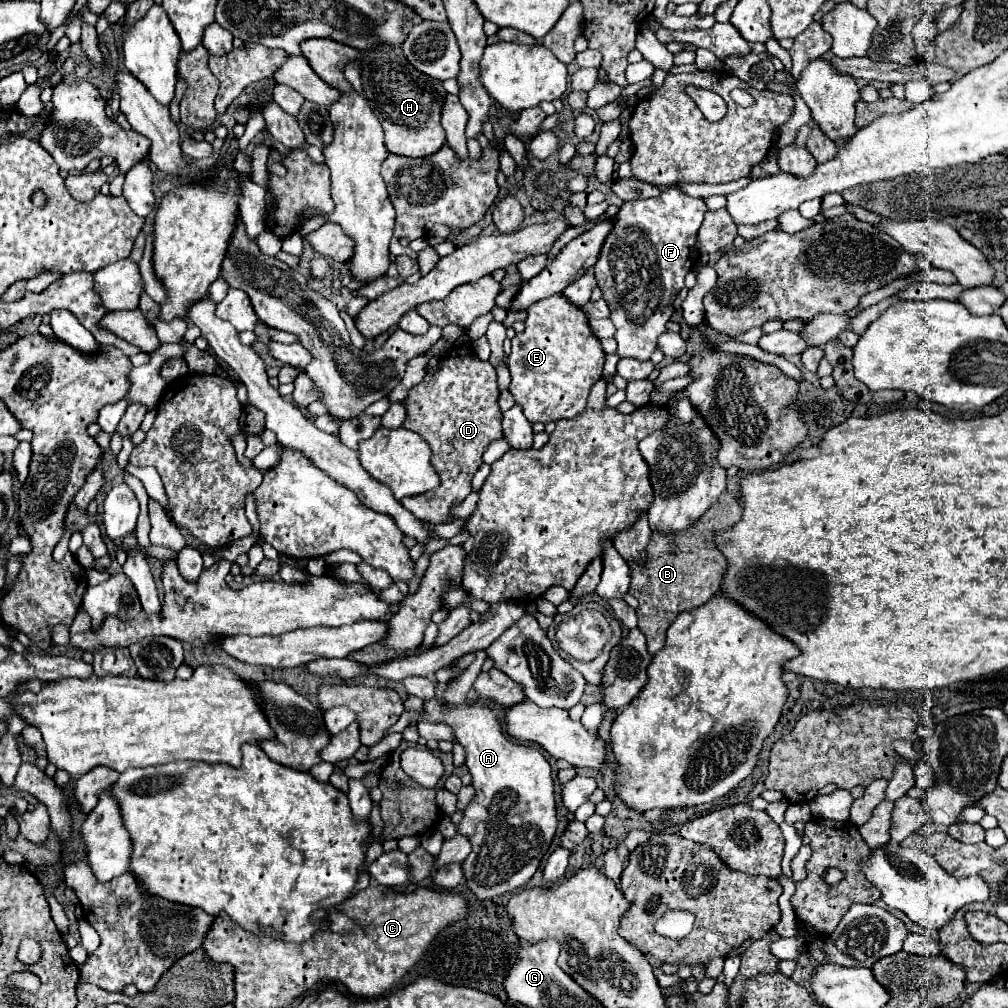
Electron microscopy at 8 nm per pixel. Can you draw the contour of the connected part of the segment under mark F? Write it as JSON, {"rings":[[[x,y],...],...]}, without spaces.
{"rings":[[[664,188],[662,194],[656,198],[624,202],[624,206],[614,216],[616,226],[606,238],[600,258],[594,264],[594,276],[598,280],[598,288],[604,292],[604,300],[612,308],[610,320],[616,326],[614,338],[618,342],[620,358],[650,360],[650,354],[658,348],[658,336],[666,330],[666,324],[674,312],[672,302],[676,294],[684,288],[684,278],[694,268],[694,260],[698,260],[696,236],[706,210],[708,208],[702,198],[692,198],[680,188]]]}

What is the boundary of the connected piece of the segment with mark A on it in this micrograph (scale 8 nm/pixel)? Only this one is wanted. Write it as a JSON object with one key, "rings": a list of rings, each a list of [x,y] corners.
{"rings":[[[432,698],[424,702],[422,712],[404,710],[400,720],[390,728],[390,732],[402,732],[410,724],[418,722],[442,722],[450,726],[454,730],[454,736],[466,750],[466,766],[472,774],[472,784],[476,788],[476,796],[470,802],[470,806],[464,810],[462,824],[458,824],[458,832],[466,834],[472,842],[472,852],[464,860],[464,876],[468,888],[474,892],[476,898],[488,900],[526,886],[528,880],[538,870],[542,856],[548,854],[558,828],[552,766],[538,748],[514,744],[514,740],[510,740],[510,736],[504,732],[502,722],[498,720],[498,716],[494,714],[494,710],[486,700],[476,700],[472,704],[470,702],[446,704],[440,698]]]}

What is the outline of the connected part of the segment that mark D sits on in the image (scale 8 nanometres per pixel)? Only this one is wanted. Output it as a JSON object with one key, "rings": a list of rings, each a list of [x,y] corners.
{"rings":[[[456,346],[442,358],[440,372],[426,374],[424,380],[408,392],[408,398],[404,400],[408,412],[404,428],[414,430],[428,440],[434,452],[432,464],[442,480],[434,492],[400,500],[400,504],[420,522],[452,522],[452,506],[462,504],[464,498],[472,492],[472,478],[482,464],[484,450],[502,434],[498,394],[494,366],[490,362],[482,362],[470,346]]]}

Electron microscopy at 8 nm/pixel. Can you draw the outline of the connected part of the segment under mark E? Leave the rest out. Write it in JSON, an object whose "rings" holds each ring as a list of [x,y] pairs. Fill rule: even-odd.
{"rings":[[[564,292],[538,300],[528,308],[528,318],[524,320],[526,328],[524,332],[516,334],[512,338],[512,352],[508,356],[508,370],[512,376],[510,392],[524,408],[524,416],[530,422],[556,422],[560,418],[576,418],[584,412],[590,388],[596,384],[596,380],[602,378],[602,366],[604,366],[604,350],[600,344],[600,338],[592,332],[590,320],[582,308],[578,308],[574,302],[568,300]]]}

